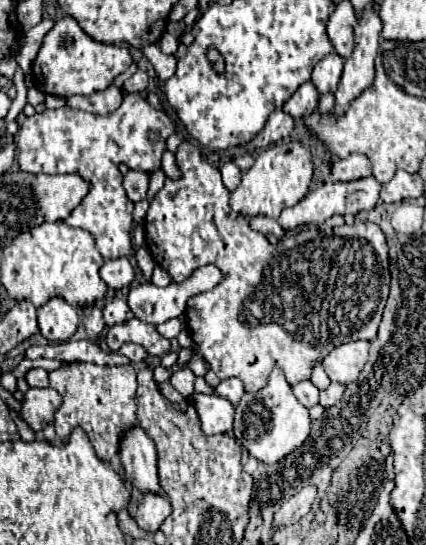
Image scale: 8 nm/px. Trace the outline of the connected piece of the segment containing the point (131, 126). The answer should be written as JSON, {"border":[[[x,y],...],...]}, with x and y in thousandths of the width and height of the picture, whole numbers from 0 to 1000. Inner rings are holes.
{"border":[[[296,171],[291,189],[254,211],[221,211],[202,207],[188,200],[169,200],[160,193],[141,200],[108,200],[99,207],[80,207],[75,215],[56,215],[47,229],[47,248],[42,248],[42,299],[52,314],[66,317],[183,317],[192,321],[211,339],[211,358],[207,369],[192,369],[169,394],[155,402],[164,417],[188,417],[216,428],[230,461],[239,464],[244,475],[272,475],[272,472],[300,472],[310,464],[310,442],[305,442],[305,424],[315,413],[310,387],[315,372],[296,361],[286,339],[289,321],[277,314],[282,299],[296,299],[305,310],[324,314],[357,314],[376,303],[376,288],[390,273],[390,251],[408,240],[399,218],[390,207],[362,200],[329,171]],[[366,244],[376,248],[366,259],[352,259],[347,248]]]}

